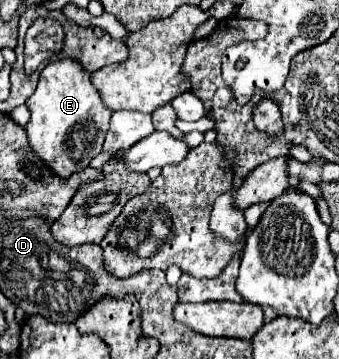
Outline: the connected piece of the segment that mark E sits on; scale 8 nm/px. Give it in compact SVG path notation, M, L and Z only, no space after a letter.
M61 58L49 62L41 72L35 96L31 96L25 106L31 112L31 120L25 126L29 144L57 176L69 178L73 172L87 168L101 152L113 112L101 102L91 74L77 60Z

